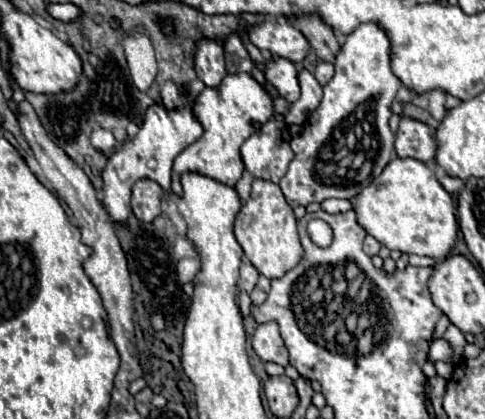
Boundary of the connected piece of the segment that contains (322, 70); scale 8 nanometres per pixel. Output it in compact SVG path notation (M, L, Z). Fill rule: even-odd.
M321 61L315 69L315 79L321 83L321 85L327 85L333 77L333 65L327 63L327 61Z

